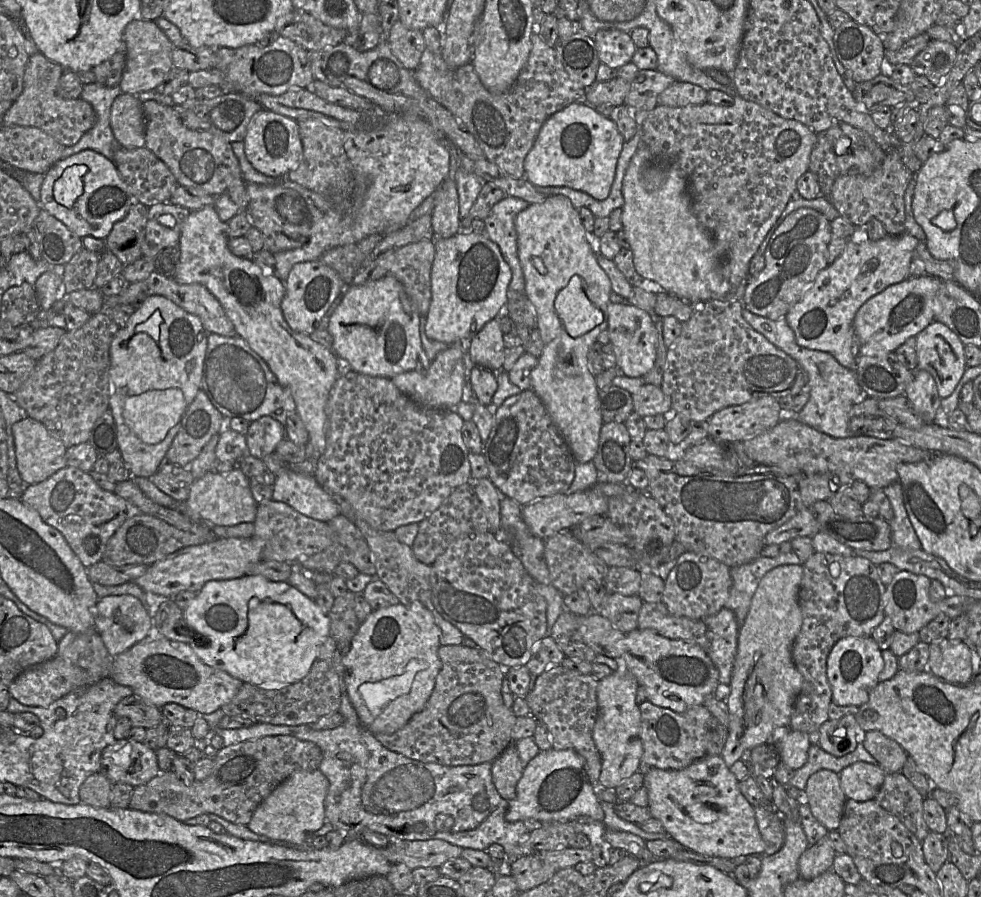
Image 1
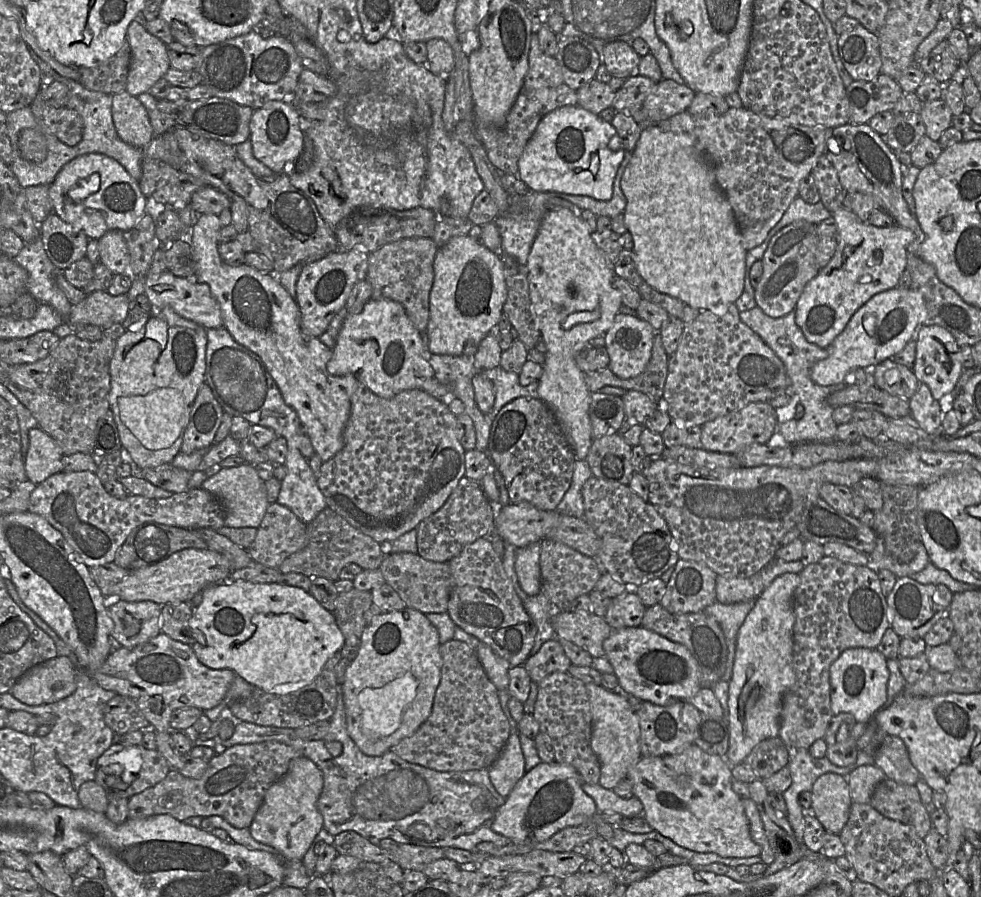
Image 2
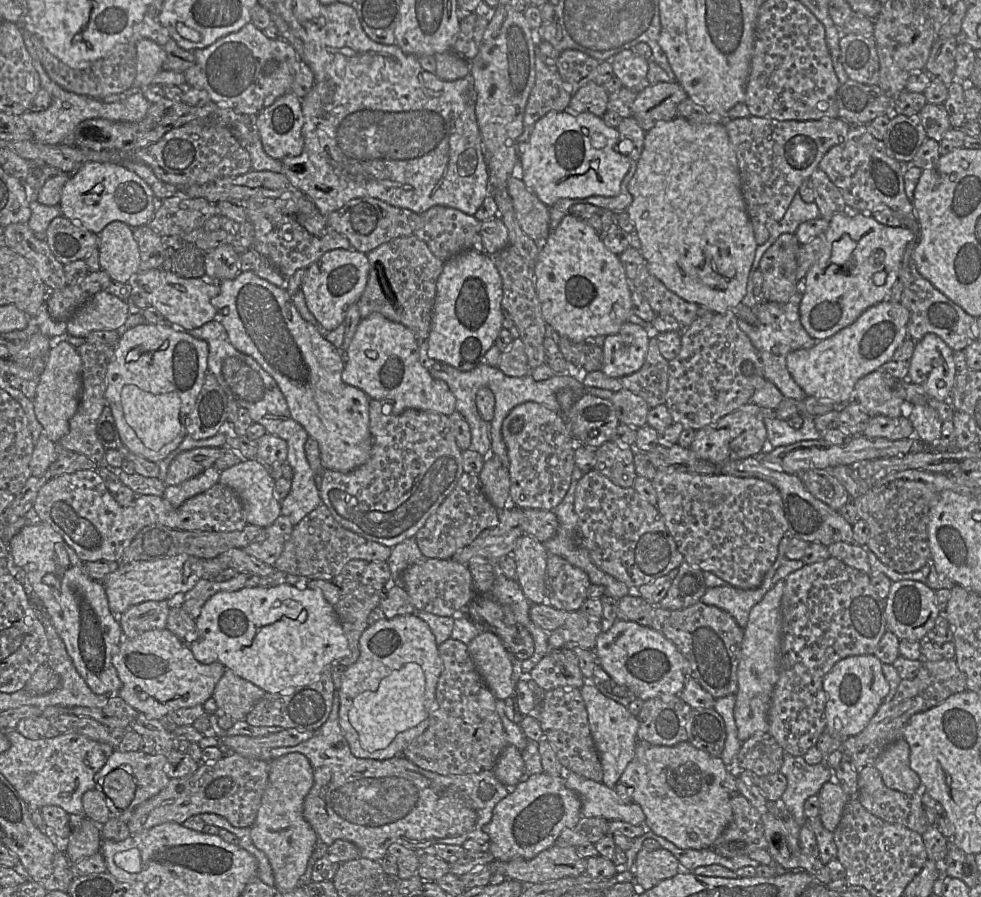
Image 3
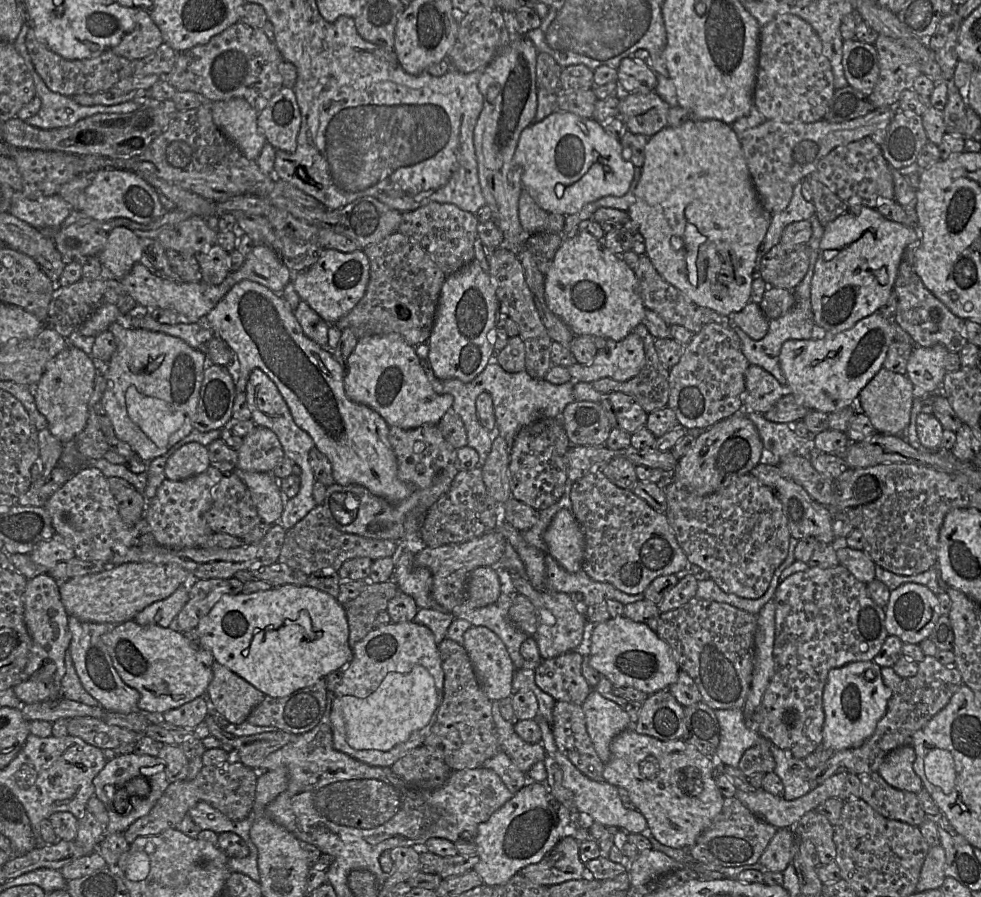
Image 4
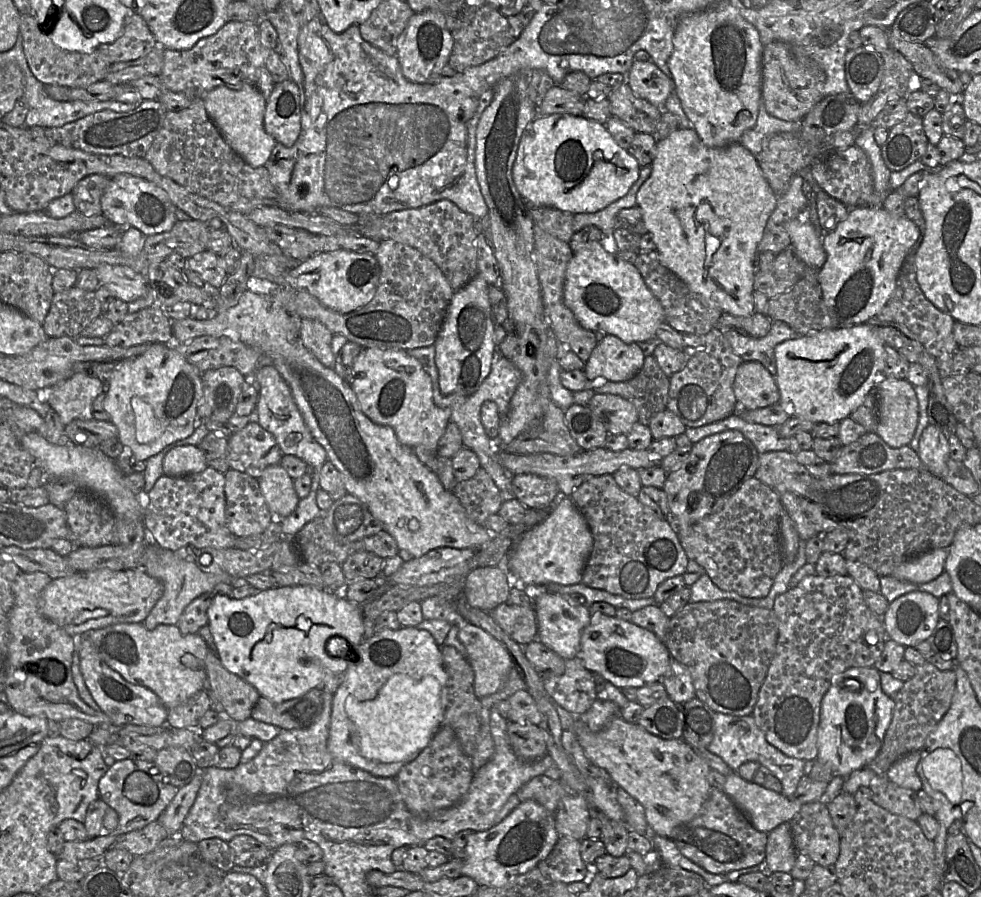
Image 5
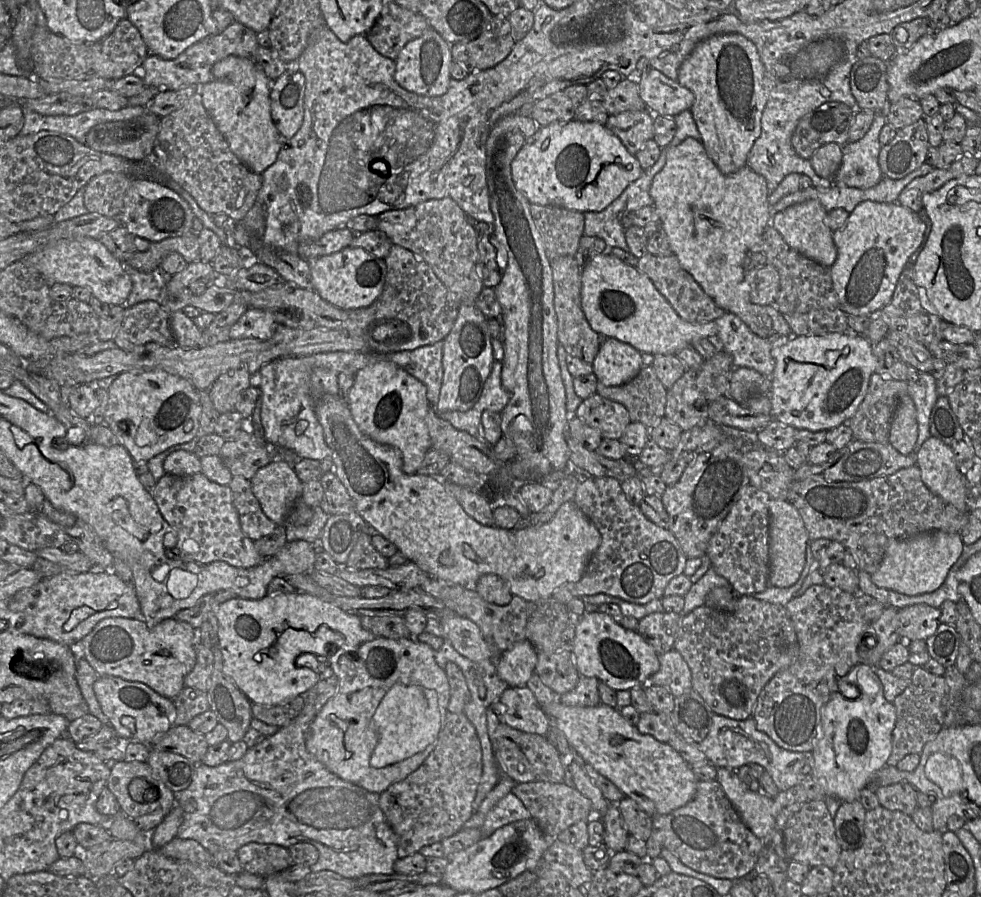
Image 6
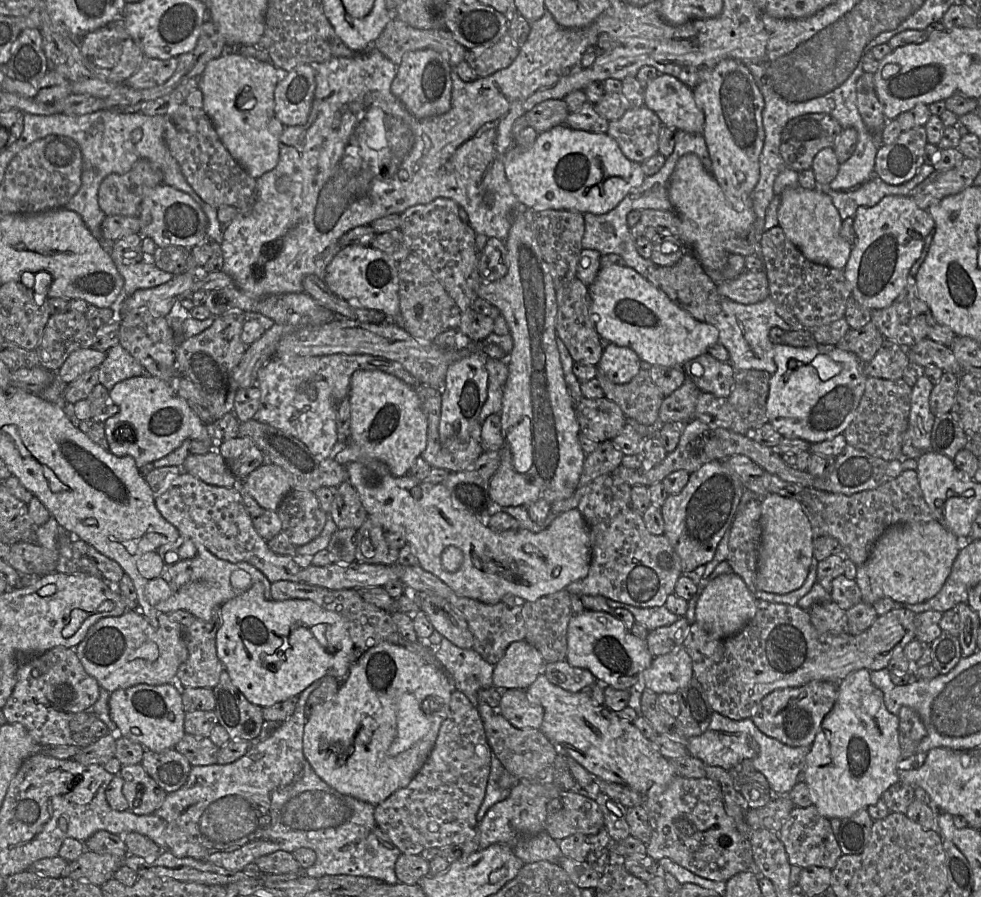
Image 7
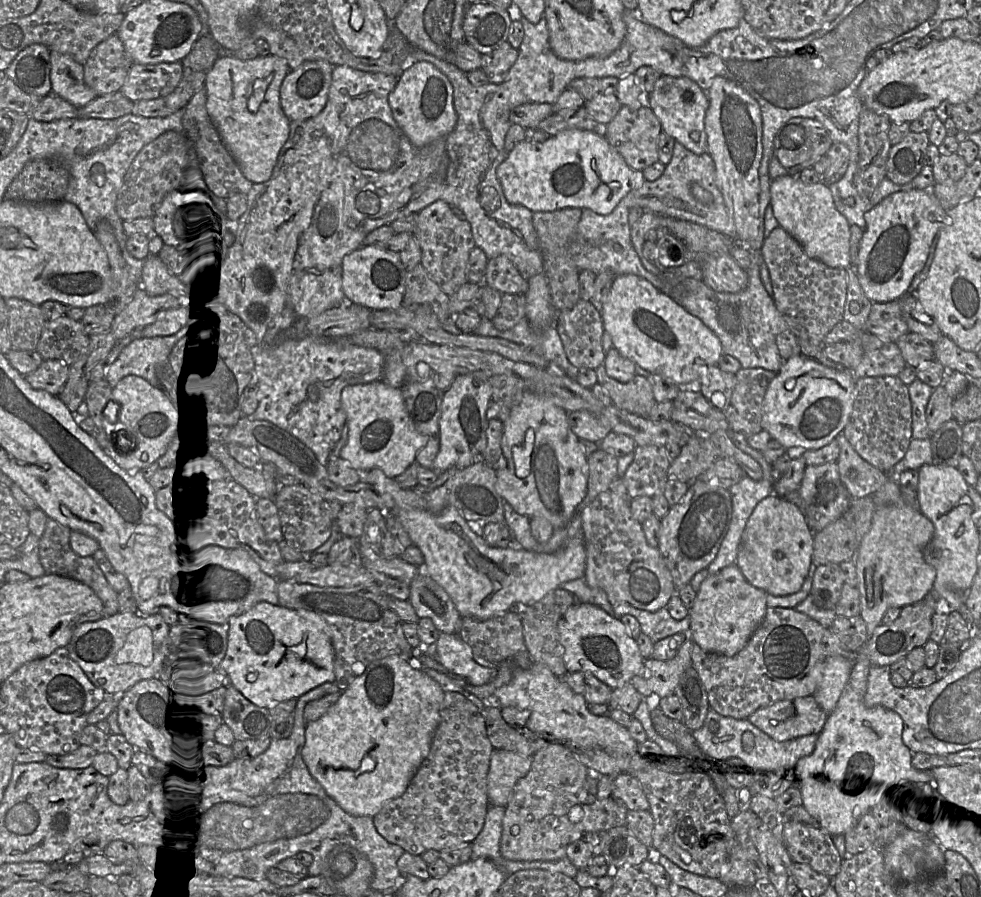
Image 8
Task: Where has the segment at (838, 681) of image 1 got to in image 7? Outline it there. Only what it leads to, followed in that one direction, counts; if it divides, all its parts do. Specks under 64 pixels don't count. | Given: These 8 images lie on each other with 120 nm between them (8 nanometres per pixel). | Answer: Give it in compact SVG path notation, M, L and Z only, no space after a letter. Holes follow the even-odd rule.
M865 668L854 671L838 683L837 700L823 719L806 757L805 782L812 794L813 805L827 819L847 818L860 809L876 804L887 788L899 782L899 718L886 709L883 693L872 684L870 672Z

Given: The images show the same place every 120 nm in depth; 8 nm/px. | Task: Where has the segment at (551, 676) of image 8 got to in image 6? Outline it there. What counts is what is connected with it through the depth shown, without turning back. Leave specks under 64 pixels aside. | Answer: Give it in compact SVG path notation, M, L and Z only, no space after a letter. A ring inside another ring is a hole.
M560 701L541 706L541 708L549 718L555 720L571 748L586 763L611 780L625 796L635 800L649 816L668 814L684 806L695 796L698 779L691 765L669 744L660 742L651 735L640 733L637 726L627 721L617 708L601 702L592 707L567 706Z

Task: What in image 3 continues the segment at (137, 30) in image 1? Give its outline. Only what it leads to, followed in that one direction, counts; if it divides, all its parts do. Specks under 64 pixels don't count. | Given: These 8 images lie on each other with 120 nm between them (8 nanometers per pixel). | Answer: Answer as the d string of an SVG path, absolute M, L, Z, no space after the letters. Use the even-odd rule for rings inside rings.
M150 39L136 42L136 76L131 88L144 89L152 84L156 74L163 70L166 52L162 46Z

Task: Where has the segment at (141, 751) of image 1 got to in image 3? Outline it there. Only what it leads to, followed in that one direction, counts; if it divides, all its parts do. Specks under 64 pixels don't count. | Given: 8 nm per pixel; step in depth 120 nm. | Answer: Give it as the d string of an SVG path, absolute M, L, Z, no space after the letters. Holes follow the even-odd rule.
M115 749L108 758L105 765L94 775L95 790L99 792L100 796L105 801L106 806L111 813L111 816L116 817L128 824L135 808L139 804L157 795L162 789L167 786L170 778L166 773L166 763L167 757L163 754L150 755L141 752L140 750L120 752L119 750ZM115 769L122 769L135 779L136 789L134 798L131 801L130 805L125 809L120 809L116 807L113 801L103 791L104 777Z

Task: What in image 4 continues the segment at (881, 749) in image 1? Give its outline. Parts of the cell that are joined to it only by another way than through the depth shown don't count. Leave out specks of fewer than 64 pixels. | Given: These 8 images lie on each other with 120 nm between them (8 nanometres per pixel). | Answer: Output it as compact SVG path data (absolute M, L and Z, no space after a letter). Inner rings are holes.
M913 746L899 747L887 755L878 773L890 786L918 793L923 788L923 783L913 769L915 758Z

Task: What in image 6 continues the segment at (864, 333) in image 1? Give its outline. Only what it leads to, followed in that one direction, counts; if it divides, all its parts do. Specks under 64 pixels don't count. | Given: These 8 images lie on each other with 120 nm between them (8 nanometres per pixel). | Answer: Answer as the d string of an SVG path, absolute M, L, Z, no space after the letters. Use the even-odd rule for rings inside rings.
M850 331L790 338L786 343L773 347L771 355L775 359L775 369L771 375L770 415L783 425L813 432L828 431L848 422L864 399L870 377L877 367L873 345L865 336Z

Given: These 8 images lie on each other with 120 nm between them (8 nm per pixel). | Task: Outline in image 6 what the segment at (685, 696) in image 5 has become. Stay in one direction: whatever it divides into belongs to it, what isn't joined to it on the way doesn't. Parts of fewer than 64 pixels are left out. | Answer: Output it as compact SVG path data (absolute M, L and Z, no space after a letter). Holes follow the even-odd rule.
M672 649L659 655L660 669L650 676L647 684L663 686L676 698L692 689L691 670L681 654Z

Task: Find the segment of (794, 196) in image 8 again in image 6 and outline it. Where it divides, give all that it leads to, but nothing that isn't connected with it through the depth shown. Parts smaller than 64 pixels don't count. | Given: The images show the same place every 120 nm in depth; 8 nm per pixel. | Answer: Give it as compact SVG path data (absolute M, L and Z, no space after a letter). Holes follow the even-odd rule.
M807 200L778 212L771 224L792 249L821 265L831 267L837 259L837 247L833 231L825 223L827 213L817 200Z

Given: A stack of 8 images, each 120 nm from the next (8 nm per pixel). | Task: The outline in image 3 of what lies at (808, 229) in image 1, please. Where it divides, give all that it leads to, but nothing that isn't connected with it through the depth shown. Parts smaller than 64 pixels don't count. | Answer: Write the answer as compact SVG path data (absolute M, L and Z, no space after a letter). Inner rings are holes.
M783 233L764 253L759 269L763 273L763 300L786 303L798 288L797 254L800 243L794 233Z

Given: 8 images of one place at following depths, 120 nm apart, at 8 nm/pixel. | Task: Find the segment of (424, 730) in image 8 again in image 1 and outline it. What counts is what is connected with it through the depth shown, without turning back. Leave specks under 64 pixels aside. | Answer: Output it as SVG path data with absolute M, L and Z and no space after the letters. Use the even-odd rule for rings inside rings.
M418 601L411 604L398 603L373 611L360 624L343 660L344 679L349 700L360 723L368 731L372 734L393 734L425 707L441 669L441 660L438 654L440 646L440 629L435 622L433 613Z

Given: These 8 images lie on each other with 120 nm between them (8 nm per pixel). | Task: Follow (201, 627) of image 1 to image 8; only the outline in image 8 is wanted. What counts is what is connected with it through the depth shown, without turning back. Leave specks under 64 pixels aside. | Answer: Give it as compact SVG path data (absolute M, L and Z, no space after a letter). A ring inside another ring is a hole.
M259 602L225 624L220 667L228 682L256 706L270 709L281 701L297 699L313 688L335 681L334 649L325 623L316 615Z

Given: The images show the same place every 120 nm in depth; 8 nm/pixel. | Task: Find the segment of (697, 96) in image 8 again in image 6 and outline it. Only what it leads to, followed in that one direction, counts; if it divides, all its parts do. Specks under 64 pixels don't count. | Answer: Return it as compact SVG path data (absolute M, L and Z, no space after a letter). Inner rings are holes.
M651 68L636 77L639 95L646 109L654 115L674 118L684 110L690 110L694 94L661 71Z

